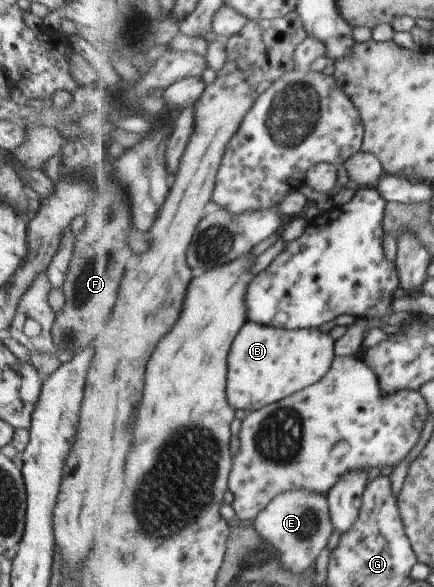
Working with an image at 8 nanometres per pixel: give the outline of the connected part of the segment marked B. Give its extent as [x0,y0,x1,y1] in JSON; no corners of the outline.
[228,320,335,412]

